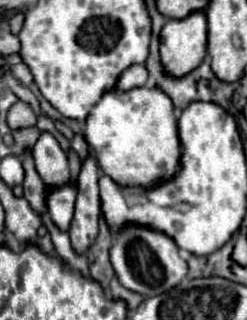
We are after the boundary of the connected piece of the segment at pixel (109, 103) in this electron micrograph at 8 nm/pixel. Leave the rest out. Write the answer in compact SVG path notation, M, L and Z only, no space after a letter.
M143 86L127 92L113 88L105 92L89 112L83 128L83 136L101 172L113 178L113 182L117 182L119 186L153 186L153 182L161 182L161 178L169 178L169 174L177 170L177 158L181 154L181 146L177 138L177 122L173 116L171 98L159 88Z

